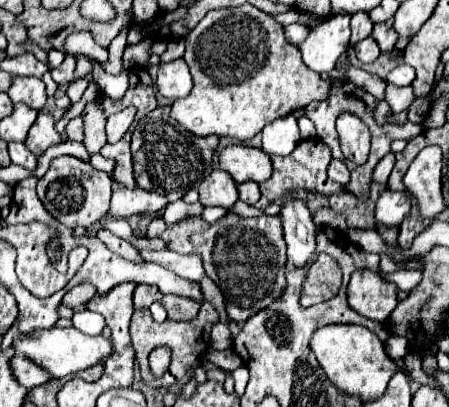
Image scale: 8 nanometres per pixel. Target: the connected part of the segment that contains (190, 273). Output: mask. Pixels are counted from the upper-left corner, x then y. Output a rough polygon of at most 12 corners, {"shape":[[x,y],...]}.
{"shape":[[141,251],[145,261],[175,271],[183,279],[207,277],[199,253]]}

